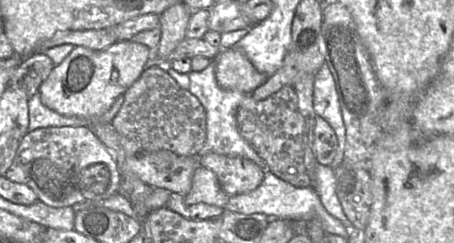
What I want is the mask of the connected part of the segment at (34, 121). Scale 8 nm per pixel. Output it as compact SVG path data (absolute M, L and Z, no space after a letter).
M38 91L31 98L28 98L28 107L29 132L32 132L39 128L48 127L90 127L90 123L86 119L80 117L63 116L47 108L41 102L40 93Z

